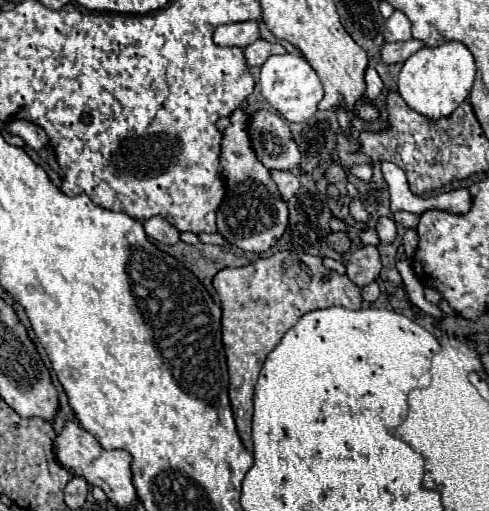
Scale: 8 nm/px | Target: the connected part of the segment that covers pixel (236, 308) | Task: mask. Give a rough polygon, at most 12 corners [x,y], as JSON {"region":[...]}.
{"region":[[305,252],[213,278],[237,432],[269,352],[311,310],[361,288]]}

